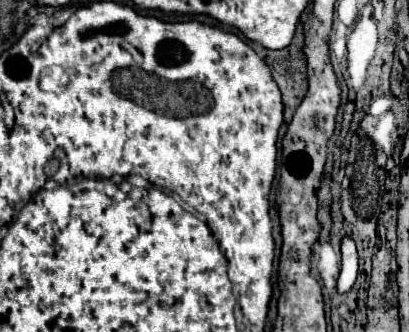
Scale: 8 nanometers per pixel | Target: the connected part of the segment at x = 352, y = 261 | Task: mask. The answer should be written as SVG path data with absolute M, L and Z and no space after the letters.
M342 239L342 269L338 277L338 291L346 293L352 289L358 275L358 255L352 239Z

